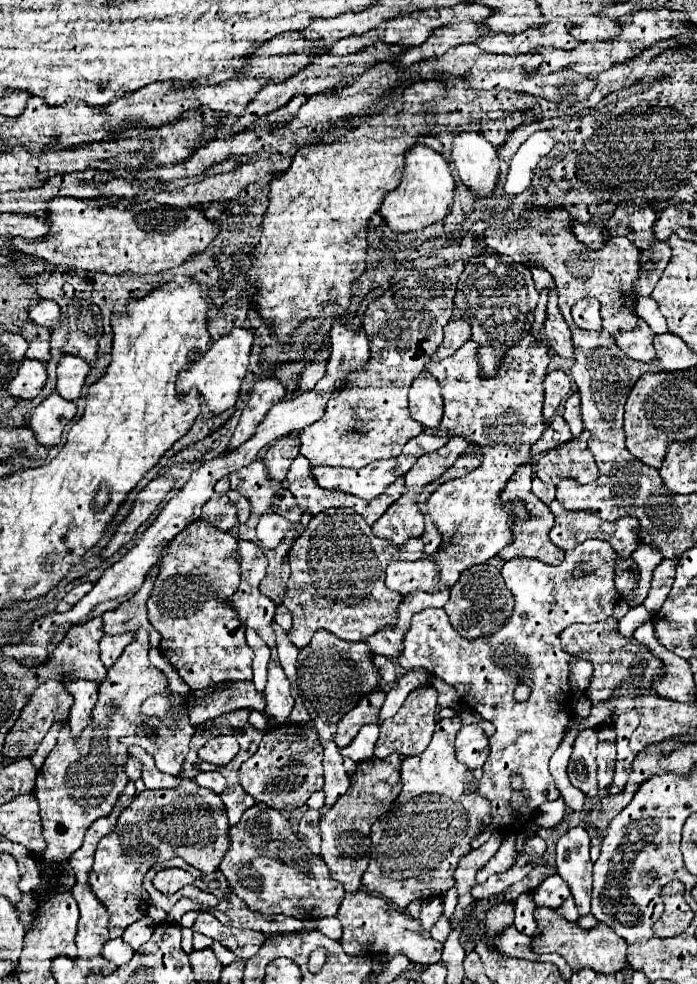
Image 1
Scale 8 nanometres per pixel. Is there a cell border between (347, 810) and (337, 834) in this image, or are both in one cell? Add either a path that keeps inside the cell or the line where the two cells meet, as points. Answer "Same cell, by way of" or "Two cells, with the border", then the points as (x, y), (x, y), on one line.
Same cell, by way of (339, 821)

